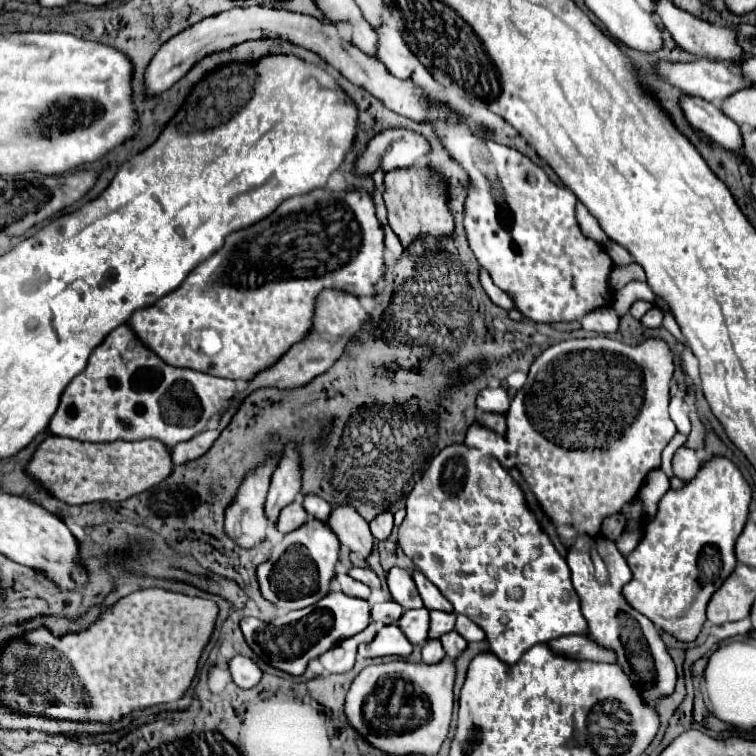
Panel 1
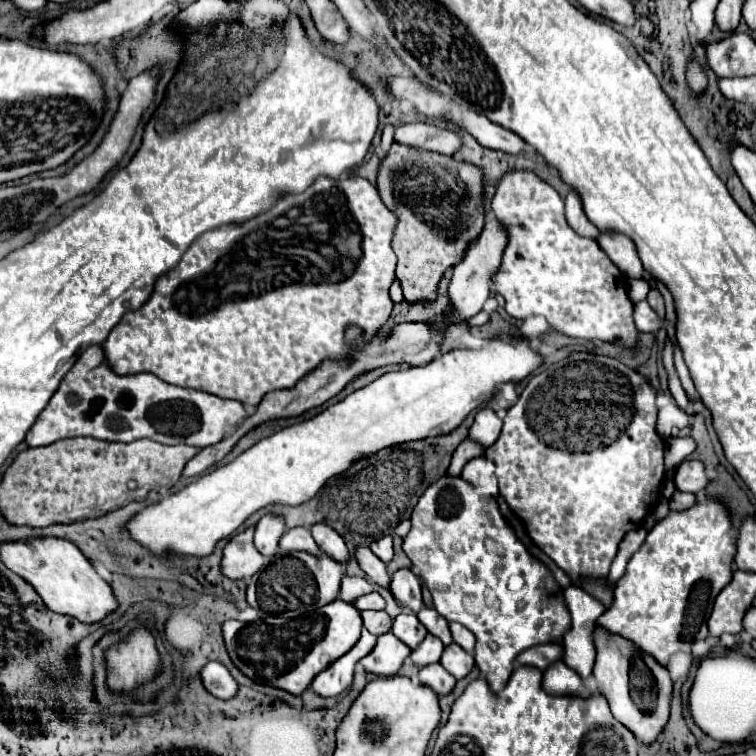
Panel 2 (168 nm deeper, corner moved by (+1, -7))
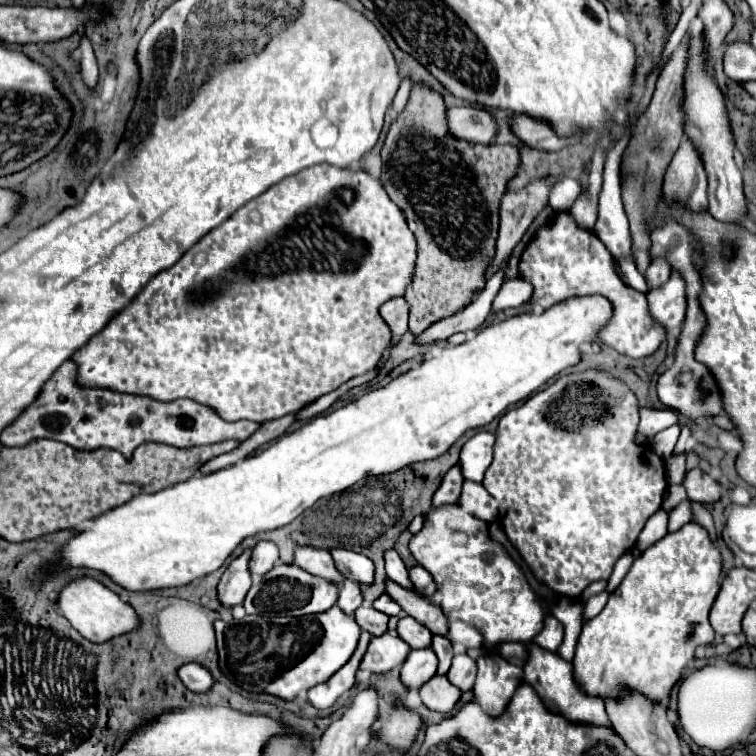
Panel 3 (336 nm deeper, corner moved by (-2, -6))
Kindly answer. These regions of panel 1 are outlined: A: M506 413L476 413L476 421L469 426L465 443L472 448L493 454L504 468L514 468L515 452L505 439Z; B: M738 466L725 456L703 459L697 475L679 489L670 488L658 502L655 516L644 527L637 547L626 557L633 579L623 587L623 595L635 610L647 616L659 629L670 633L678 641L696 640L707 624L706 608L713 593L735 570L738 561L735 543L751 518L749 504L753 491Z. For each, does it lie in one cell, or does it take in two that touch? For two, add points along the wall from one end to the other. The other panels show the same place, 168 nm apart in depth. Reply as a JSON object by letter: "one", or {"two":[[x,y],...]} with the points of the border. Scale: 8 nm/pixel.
{"A":{"two":[[476,421],[490,429],[504,435]]},"B":"one"}

